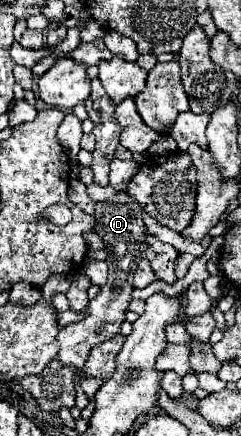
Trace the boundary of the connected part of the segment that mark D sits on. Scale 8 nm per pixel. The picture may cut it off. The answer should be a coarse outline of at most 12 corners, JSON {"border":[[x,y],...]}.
{"border":[[126,192],[96,202],[108,282],[82,322],[60,328],[56,360],[82,370],[120,332],[148,234]]}

